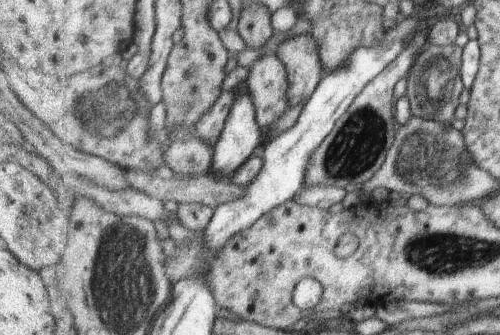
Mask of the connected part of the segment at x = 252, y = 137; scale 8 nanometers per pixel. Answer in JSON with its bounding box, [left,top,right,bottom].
[211,83,264,178]

